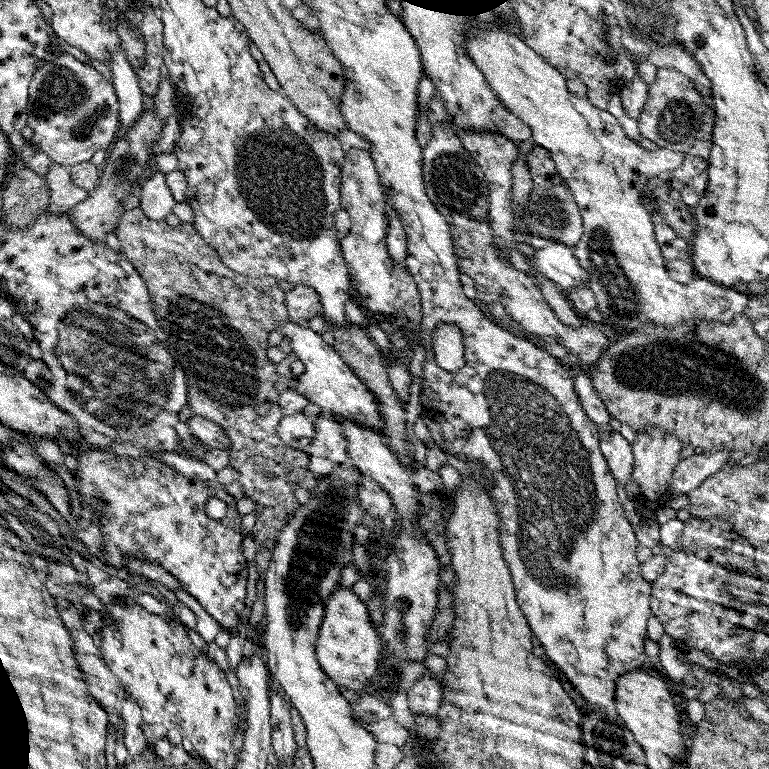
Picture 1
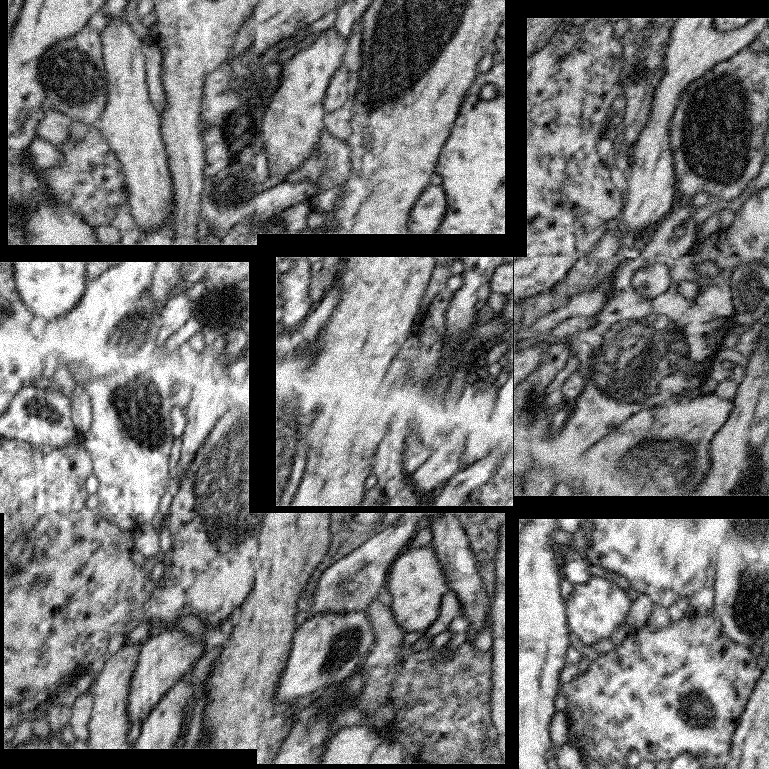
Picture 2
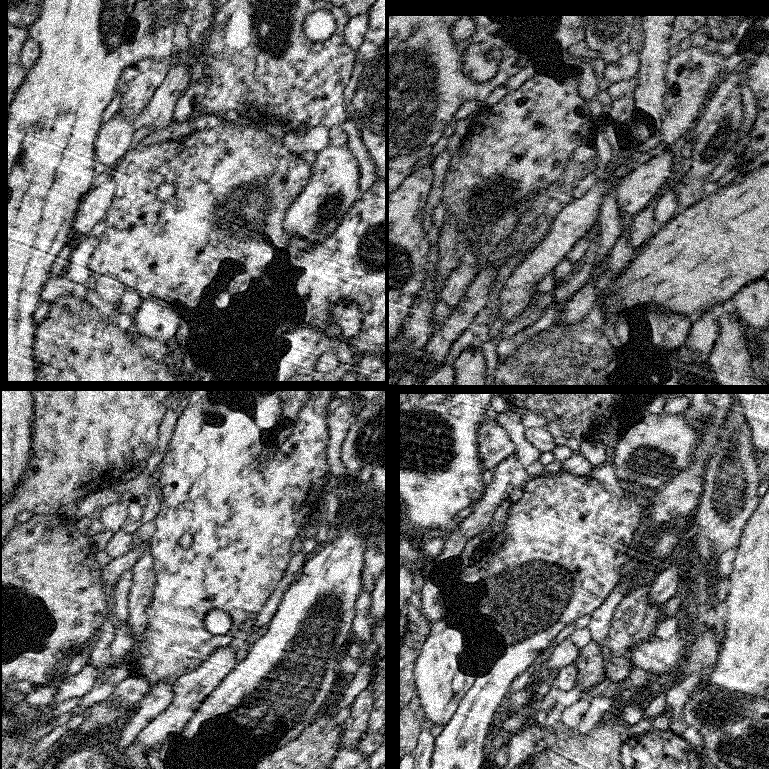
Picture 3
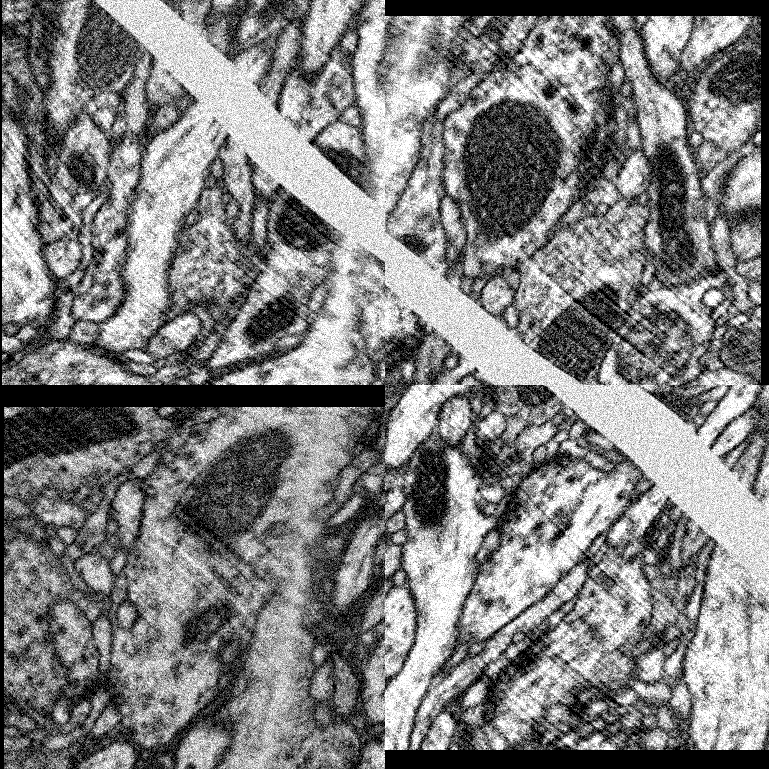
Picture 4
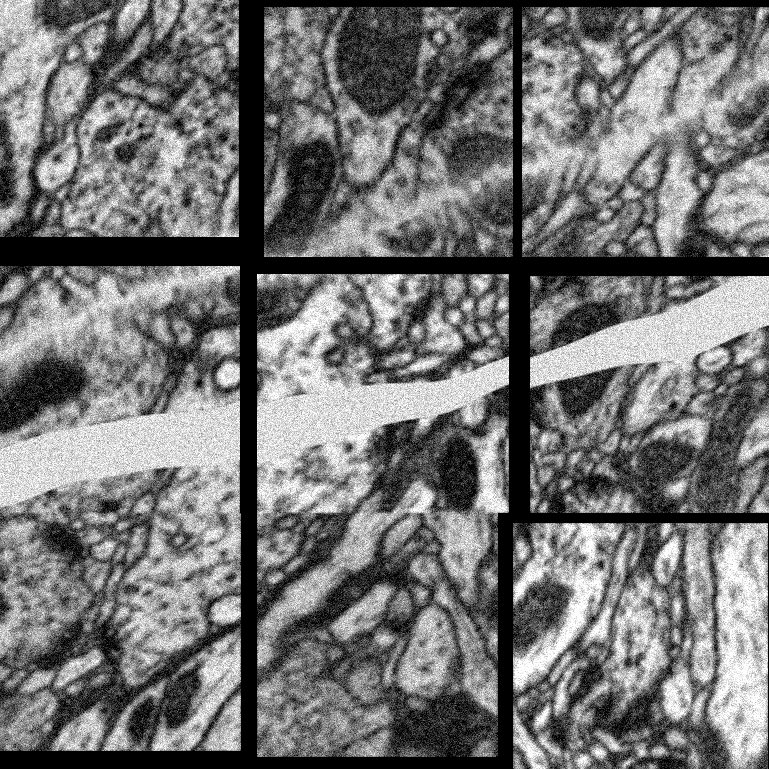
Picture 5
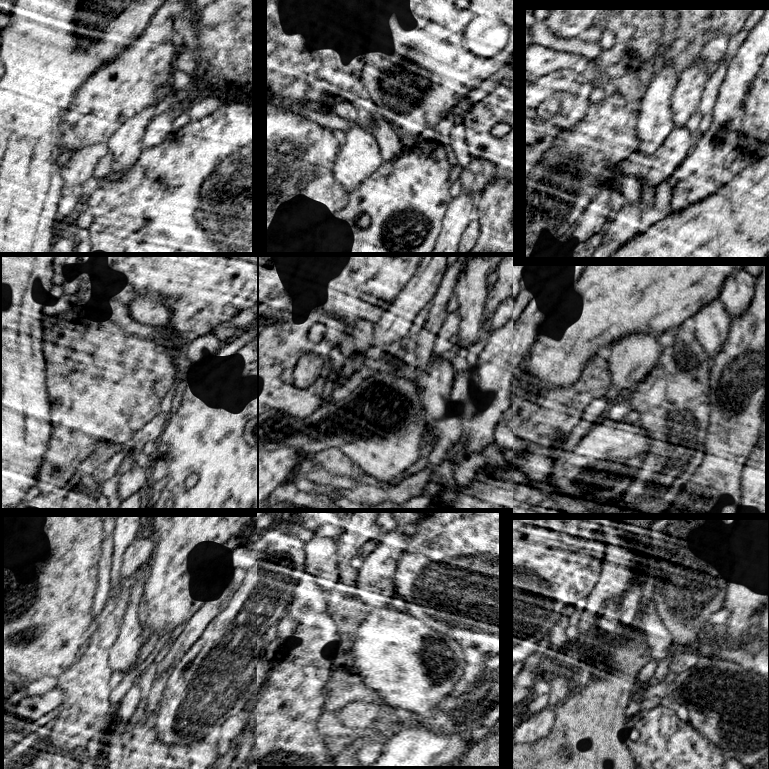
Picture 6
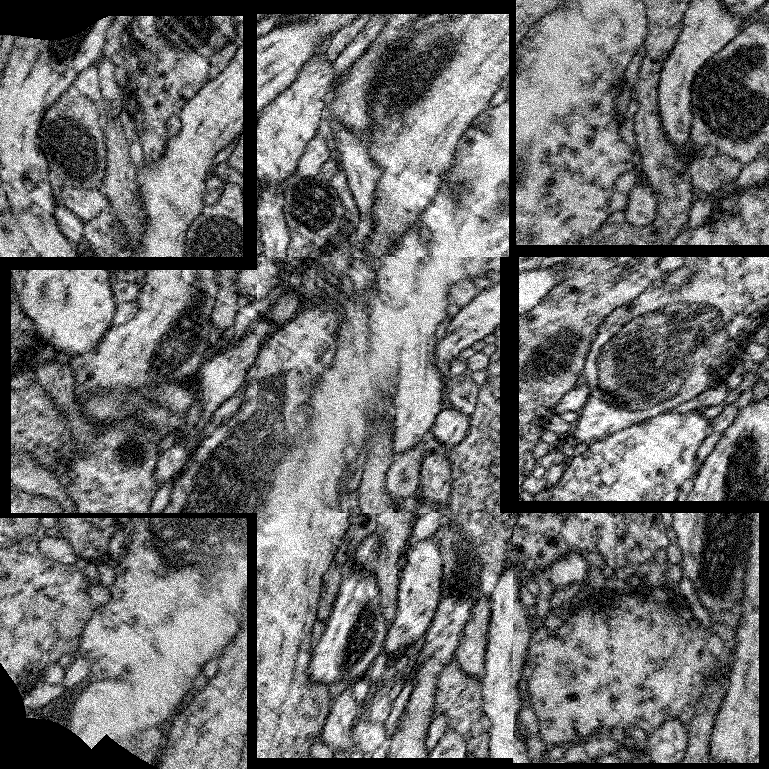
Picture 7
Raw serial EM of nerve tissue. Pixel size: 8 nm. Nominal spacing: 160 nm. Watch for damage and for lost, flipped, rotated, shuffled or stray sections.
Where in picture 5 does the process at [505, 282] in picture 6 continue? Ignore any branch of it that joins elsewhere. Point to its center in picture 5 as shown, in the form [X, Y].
[645, 108]

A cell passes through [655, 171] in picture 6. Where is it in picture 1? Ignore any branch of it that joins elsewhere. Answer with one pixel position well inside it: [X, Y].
[155, 201]

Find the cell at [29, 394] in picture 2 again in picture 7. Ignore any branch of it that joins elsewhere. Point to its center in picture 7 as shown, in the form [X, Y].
[19, 468]

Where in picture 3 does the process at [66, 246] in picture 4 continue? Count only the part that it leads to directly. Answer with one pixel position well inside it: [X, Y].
[95, 207]

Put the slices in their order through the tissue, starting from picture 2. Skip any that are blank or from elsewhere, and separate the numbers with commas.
2, 7, 1, 4, 5, 3, 6

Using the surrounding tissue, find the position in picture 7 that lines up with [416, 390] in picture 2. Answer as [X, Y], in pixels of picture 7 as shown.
[397, 384]

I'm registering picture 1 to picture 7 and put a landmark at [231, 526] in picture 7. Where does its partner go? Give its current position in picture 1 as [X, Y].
[538, 502]

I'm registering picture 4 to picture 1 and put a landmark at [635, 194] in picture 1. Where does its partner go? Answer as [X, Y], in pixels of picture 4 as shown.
[120, 246]

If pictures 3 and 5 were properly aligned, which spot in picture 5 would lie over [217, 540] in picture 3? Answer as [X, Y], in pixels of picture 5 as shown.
[209, 538]

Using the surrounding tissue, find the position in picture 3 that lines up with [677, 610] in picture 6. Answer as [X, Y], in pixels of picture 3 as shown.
[686, 625]

